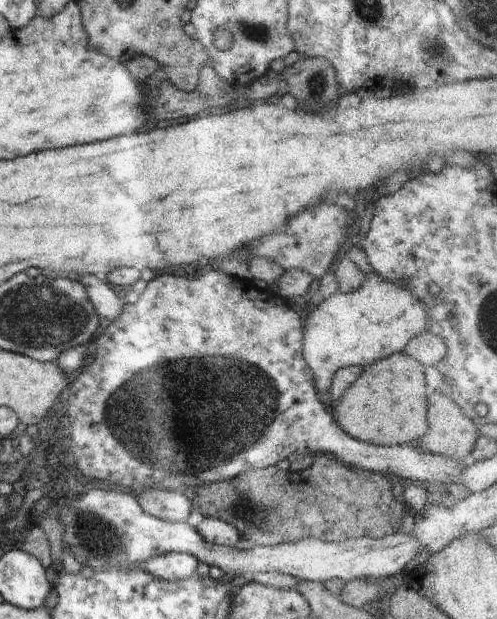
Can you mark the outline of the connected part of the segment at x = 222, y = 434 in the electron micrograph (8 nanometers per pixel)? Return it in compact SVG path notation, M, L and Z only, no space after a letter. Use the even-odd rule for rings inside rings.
M206 272L206 274L200 274L198 278L162 274L147 283L144 292L139 294L138 302L126 303L122 312L118 314L118 318L114 318L114 322L105 323L102 335L92 342L92 348L96 350L96 352L94 351L94 360L90 366L83 368L82 374L72 384L70 383L66 390L68 392L72 454L76 458L78 470L86 478L104 480L104 483L112 482L118 486L126 486L126 480L136 480L144 486L150 484L151 489L170 489L180 493L185 488L228 480L248 470L265 469L276 465L284 458L292 457L294 452L304 452L304 454L313 455L333 455L344 464L366 471L384 473L405 484L422 481L438 483L451 488L462 470L476 464L476 460L471 455L467 455L462 460L454 460L454 458L448 460L440 454L426 453L412 445L373 445L346 434L317 397L313 372L308 368L308 364L302 356L304 329L298 313L292 310L289 300L281 299L270 290L264 289L260 292L258 290L250 281L228 276L224 272Z

